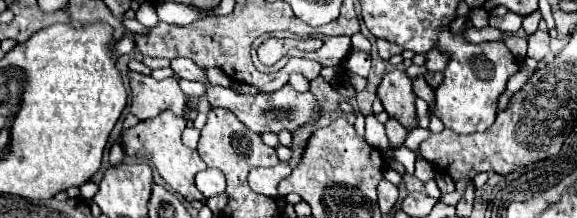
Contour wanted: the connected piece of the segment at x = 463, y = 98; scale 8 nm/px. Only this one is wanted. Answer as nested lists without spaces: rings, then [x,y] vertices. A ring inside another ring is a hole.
[[[443,27],[439,33],[437,49],[451,55],[447,65],[445,79],[435,91],[435,109],[433,115],[443,121],[447,129],[455,133],[477,133],[485,131],[493,125],[497,115],[497,99],[503,93],[507,79],[519,71],[517,59],[511,55],[503,41],[487,41],[487,43],[467,43],[463,35],[453,35],[449,27]]]

